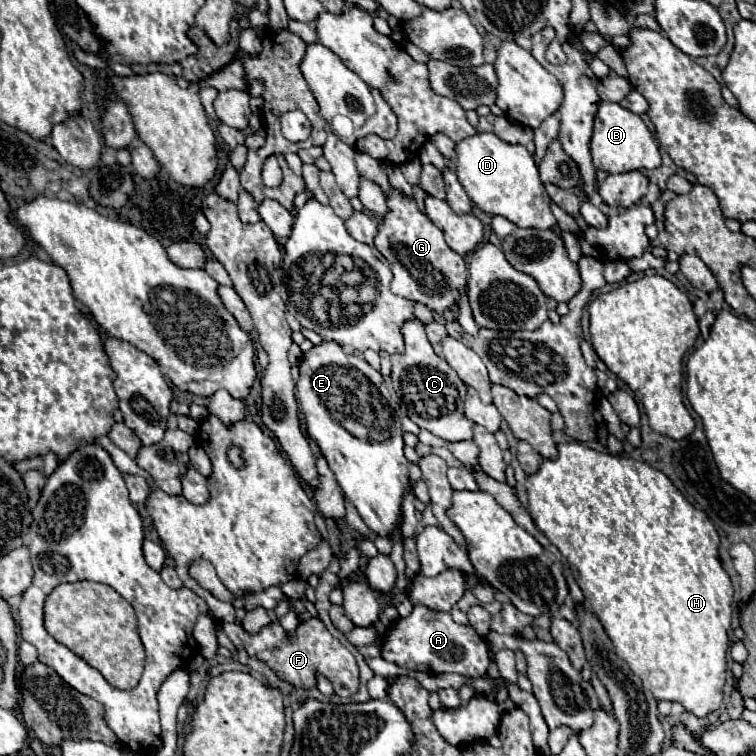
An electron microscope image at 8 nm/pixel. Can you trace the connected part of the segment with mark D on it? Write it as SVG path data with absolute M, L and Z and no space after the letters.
M478 132L456 144L454 172L468 192L470 200L486 214L500 214L520 228L548 230L556 224L556 218L548 206L550 198L540 180L538 168L532 156L520 144L508 144L492 132Z

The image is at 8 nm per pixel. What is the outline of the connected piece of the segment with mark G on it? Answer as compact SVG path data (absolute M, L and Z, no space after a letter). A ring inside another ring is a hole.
M390 190L386 204L388 212L378 228L374 246L388 260L394 274L392 292L412 302L426 304L436 314L444 314L444 310L450 310L458 304L460 294L466 290L468 268L464 258L446 244L442 232L428 220L424 212L420 212L412 196L402 196L398 190Z

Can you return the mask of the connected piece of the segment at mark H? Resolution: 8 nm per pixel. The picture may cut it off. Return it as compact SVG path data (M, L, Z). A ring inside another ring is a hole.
M580 442L560 444L558 446L558 458L556 460L544 460L538 474L532 474L526 478L526 490L528 490L528 514L532 516L532 522L544 536L562 552L562 556L568 560L568 566L574 574L574 580L578 582L586 604L590 610L600 618L606 634L610 636L618 658L626 660L630 670L640 676L646 690L654 694L654 698L668 700L668 702L680 702L688 712L692 712L698 718L708 716L710 712L716 712L722 704L722 690L726 682L726 650L728 650L728 630L730 630L730 614L732 614L732 582L730 576L724 572L720 558L718 558L718 532L712 526L712 522L706 518L704 512L696 510L668 480L666 474L660 470L650 468L644 462L636 462L632 458L624 456L612 456L596 452Z

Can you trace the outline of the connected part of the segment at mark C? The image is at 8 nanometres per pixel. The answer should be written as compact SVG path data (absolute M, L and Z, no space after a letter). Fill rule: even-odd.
M408 320L402 326L402 334L406 340L404 354L392 356L392 388L408 406L408 416L420 428L430 430L432 434L440 436L446 442L460 442L472 440L470 420L464 416L464 398L466 398L466 384L458 378L458 374L440 358L434 348L430 346L424 324L420 320Z

